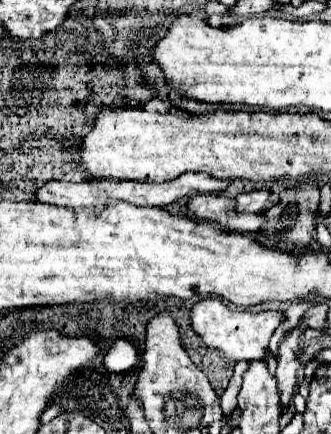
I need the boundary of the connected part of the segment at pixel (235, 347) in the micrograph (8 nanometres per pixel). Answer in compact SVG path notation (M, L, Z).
M201 299L191 311L191 325L207 347L219 349L225 357L235 361L265 361L269 339L275 329L285 321L281 311L233 311L221 299Z

